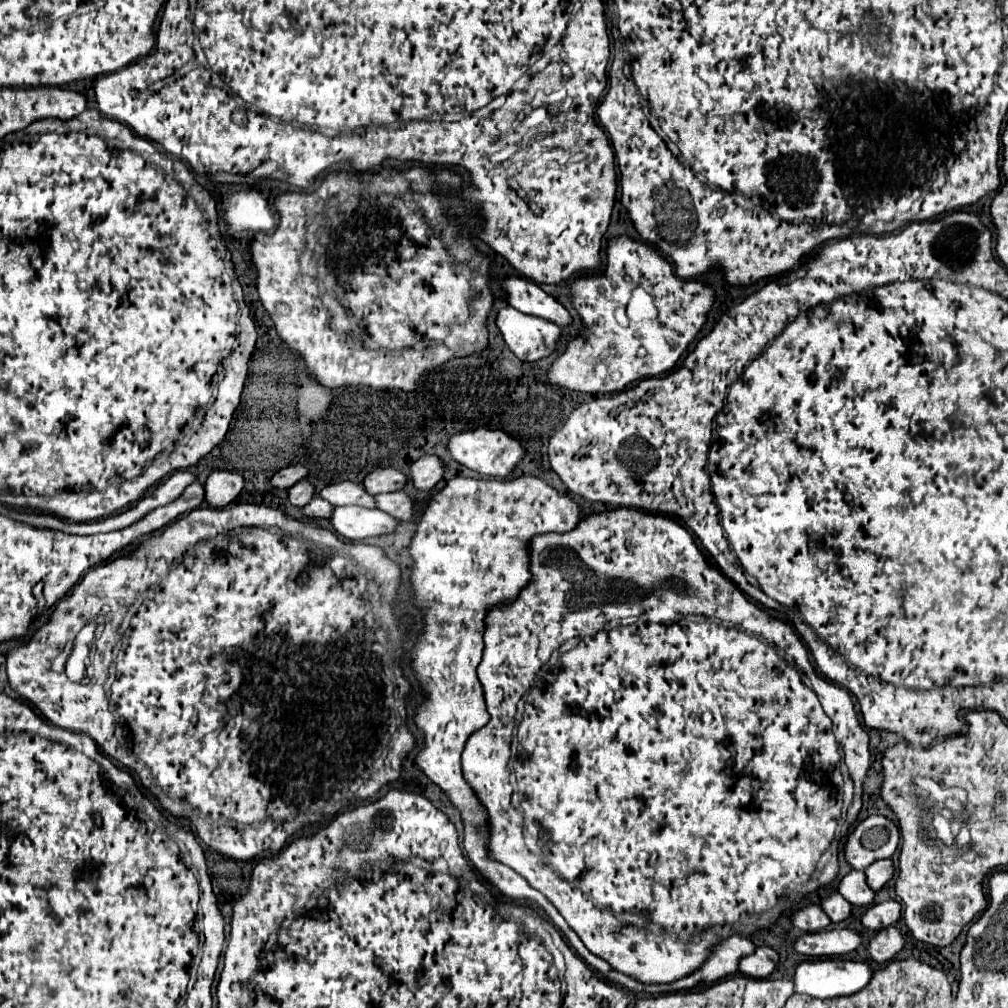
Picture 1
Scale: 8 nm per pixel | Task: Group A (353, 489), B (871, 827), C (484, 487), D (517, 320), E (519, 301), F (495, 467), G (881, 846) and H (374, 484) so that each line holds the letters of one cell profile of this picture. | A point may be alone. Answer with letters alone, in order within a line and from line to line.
A
B G
C
D
E
F
H

